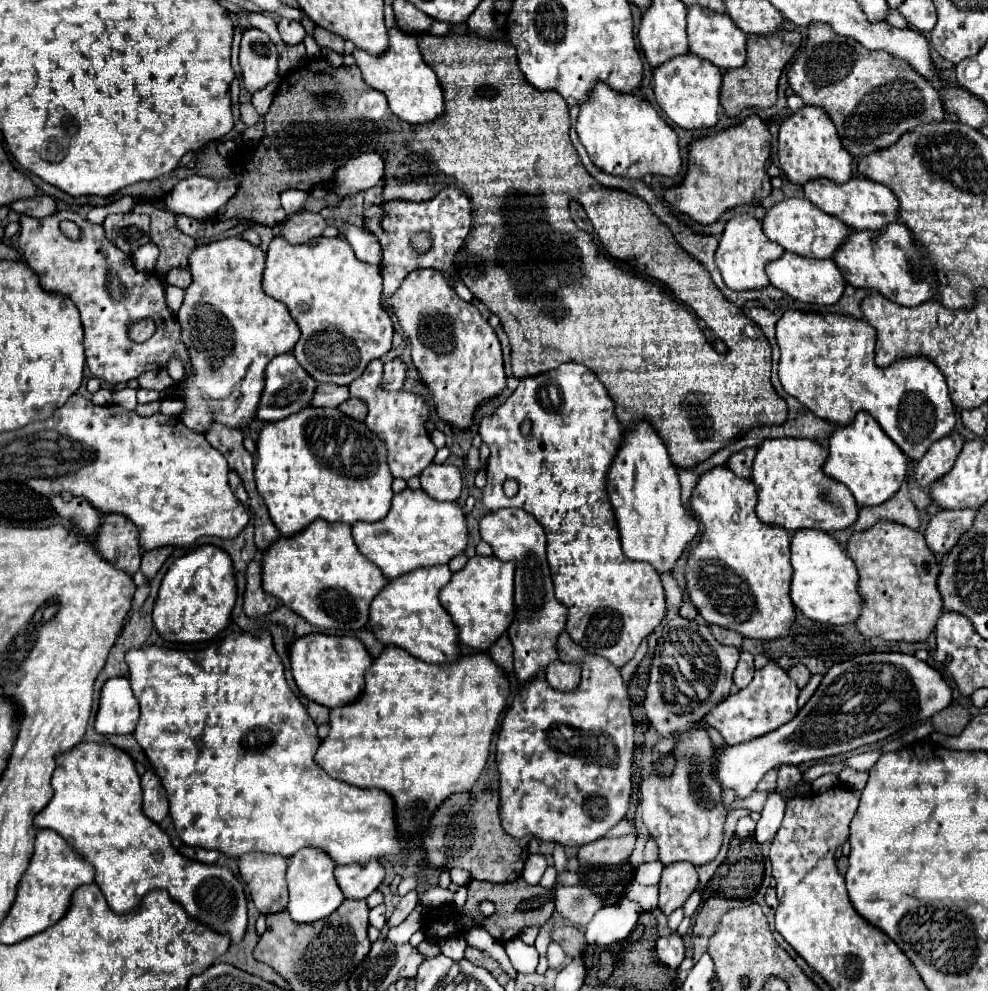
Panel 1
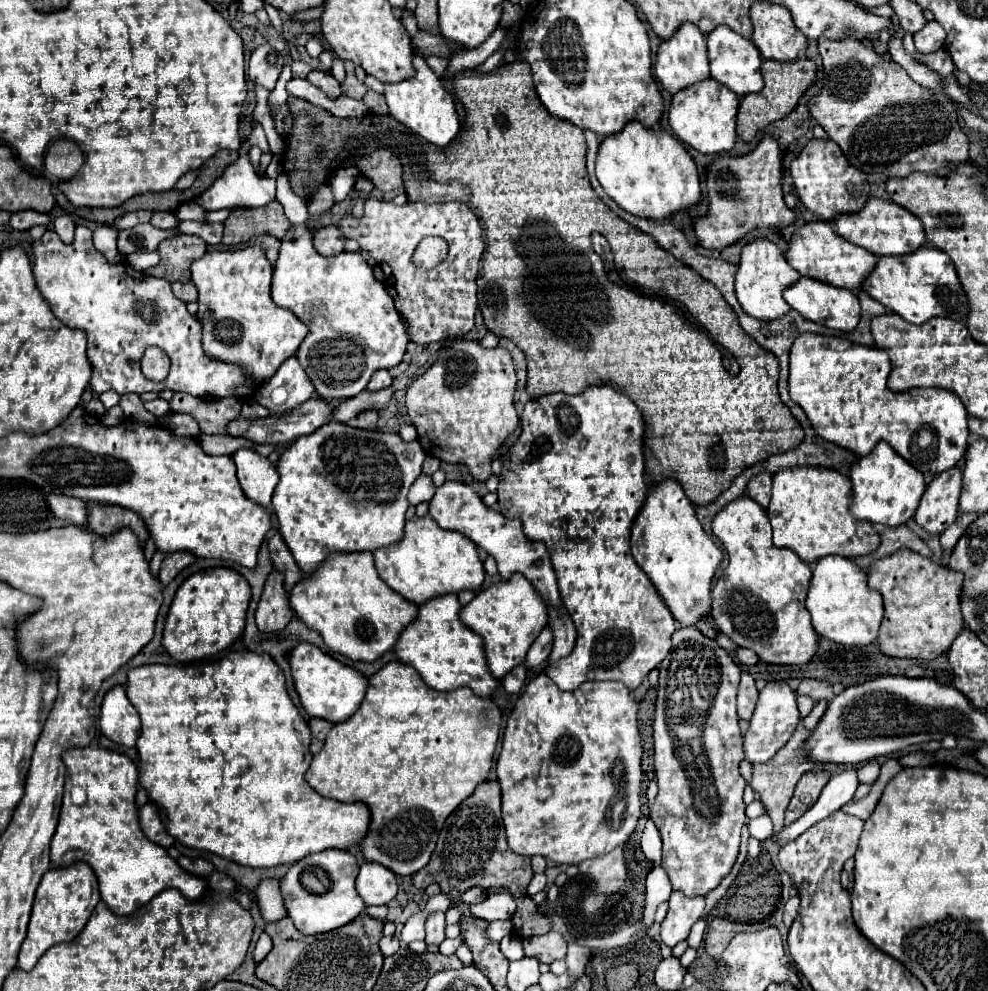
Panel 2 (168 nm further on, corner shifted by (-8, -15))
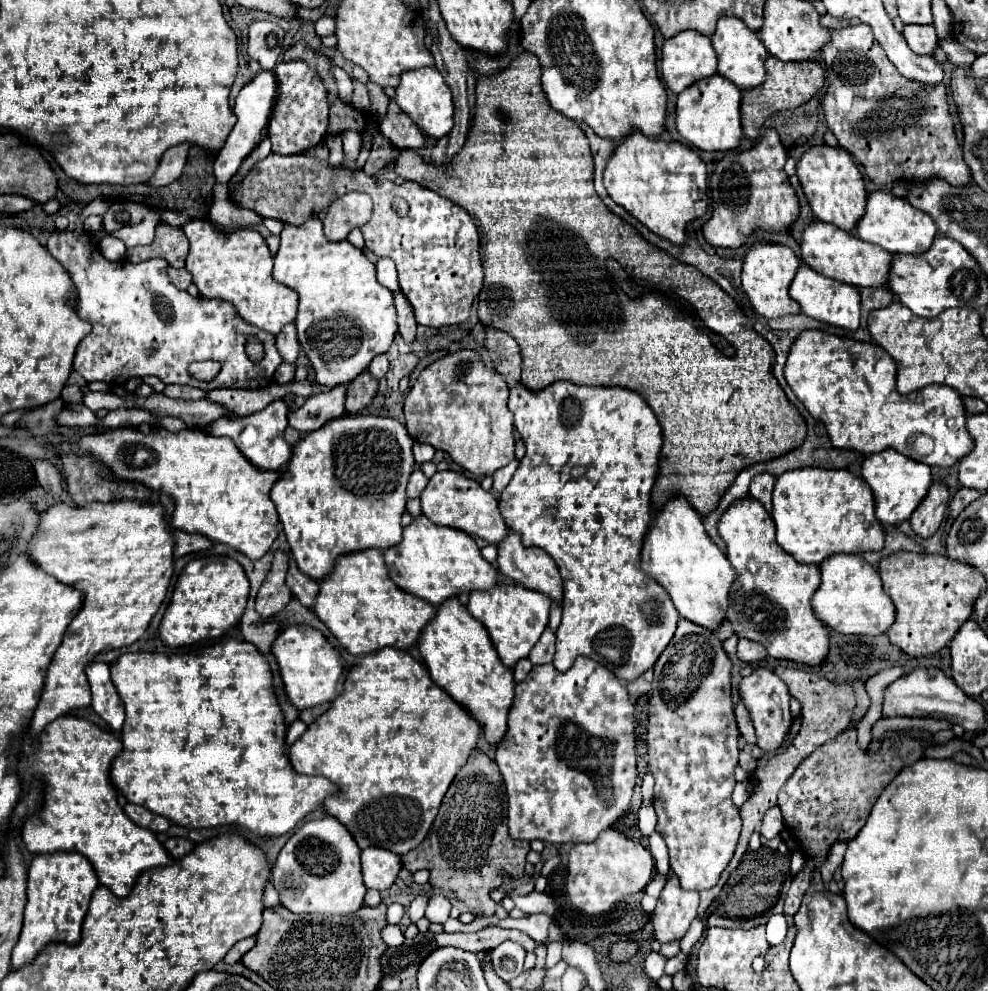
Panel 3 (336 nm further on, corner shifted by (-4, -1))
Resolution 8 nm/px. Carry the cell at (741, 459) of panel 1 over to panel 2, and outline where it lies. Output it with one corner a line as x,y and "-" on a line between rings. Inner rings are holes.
758,473
748,481
746,495
752,497
756,503
760,503
766,509
768,501
770,501
770,483
772,483
770,473

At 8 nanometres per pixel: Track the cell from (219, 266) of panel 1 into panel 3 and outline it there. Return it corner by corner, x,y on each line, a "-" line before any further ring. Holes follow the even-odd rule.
208,219
188,221
182,229
190,241
186,269
192,273
194,285
202,297
232,301
242,319
266,329
272,335
276,335
286,323
294,323
298,315
298,293
274,281
274,259
258,231
238,229
234,233
222,233

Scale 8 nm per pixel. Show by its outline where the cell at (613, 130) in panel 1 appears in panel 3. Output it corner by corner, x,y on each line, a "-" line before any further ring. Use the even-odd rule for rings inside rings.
636,131
630,137
622,139
616,147
604,171
604,187
614,203
622,205
652,233
674,245
686,245
686,225
694,219
704,217
708,209
708,173
704,161
682,143
664,143
662,139
650,139

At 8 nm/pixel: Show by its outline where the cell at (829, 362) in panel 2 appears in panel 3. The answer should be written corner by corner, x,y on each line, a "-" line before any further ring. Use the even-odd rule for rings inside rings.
824,331
800,333
790,349
784,375
810,415
824,423
834,449
850,449
864,455
896,449
902,455
932,467
952,467
972,451
962,397
954,389
942,385
928,385
910,395
898,393
894,389
894,359
874,343
860,343

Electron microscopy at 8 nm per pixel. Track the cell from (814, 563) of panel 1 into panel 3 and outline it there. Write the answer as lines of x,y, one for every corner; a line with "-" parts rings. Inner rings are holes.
846,555
830,557
820,565
822,585
812,597
814,613
824,621
832,631
844,635
882,635
896,619
896,607
892,599
884,593
878,571
864,561
862,555

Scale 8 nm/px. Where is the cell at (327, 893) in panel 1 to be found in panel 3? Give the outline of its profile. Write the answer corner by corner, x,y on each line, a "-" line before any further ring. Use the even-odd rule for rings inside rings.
334,817
306,821
282,847
272,869
272,885
292,913
350,915
364,905
366,885
360,871
360,849
348,829

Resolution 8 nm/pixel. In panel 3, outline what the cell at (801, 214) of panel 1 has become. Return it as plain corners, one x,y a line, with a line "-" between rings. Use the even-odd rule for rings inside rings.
814,221
812,225
806,227
802,241
802,257
804,263
810,265
814,271
854,287
886,287
892,261
892,255
882,247
864,243
862,239
850,233
846,235
842,229
822,221

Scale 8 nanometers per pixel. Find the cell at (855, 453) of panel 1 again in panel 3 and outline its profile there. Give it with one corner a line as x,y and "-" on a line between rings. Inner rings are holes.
886,449
882,453
866,457
862,465
862,475
866,483
870,485
874,499
876,499
876,517
884,525
894,525
908,521
914,509
920,505
920,501
926,497
928,489
932,487
932,473
928,465
910,461
908,457
902,457
902,453
894,449

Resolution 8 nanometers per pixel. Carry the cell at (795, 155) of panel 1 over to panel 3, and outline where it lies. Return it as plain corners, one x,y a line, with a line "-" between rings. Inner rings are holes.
828,145
812,147
810,151
806,151
800,157
796,175
800,177
802,191
810,203
816,219
824,221
824,223
832,223
832,225
844,229
846,233
852,233
854,227
858,225
858,221
866,213
868,193
864,187
864,177
860,173
858,165
854,163
854,159
850,157
850,153
846,153
844,149
832,149

